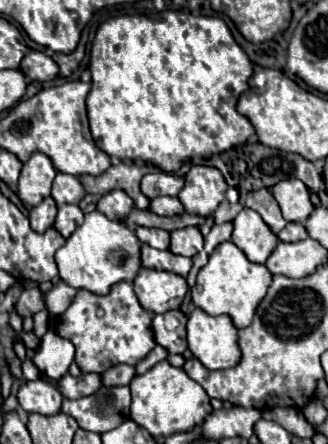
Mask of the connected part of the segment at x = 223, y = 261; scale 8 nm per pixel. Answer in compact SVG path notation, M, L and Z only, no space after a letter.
M232 241L222 243L210 255L210 261L198 271L196 285L190 289L192 303L206 311L208 315L228 315L236 329L244 329L252 323L256 307L264 299L268 285L272 283L272 273L266 265L252 263L244 257L244 251L238 249Z

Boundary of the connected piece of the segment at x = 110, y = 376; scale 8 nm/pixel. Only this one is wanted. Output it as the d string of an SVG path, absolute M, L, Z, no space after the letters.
M116 365L108 371L102 373L102 381L106 387L120 387L120 385L130 385L132 377L136 375L136 369L130 365Z

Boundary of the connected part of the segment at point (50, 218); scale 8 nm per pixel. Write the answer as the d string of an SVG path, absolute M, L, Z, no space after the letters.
M48 197L48 199L44 199L40 205L32 207L32 209L30 209L30 215L28 215L32 229L38 231L38 233L44 233L48 227L54 225L56 211L58 211L58 209L56 209L56 203L54 203L52 197Z

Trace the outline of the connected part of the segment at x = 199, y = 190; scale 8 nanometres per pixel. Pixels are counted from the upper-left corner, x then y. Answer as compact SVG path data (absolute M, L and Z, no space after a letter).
M192 167L186 175L186 185L178 193L184 209L188 213L212 215L216 207L224 201L226 181L216 167Z

